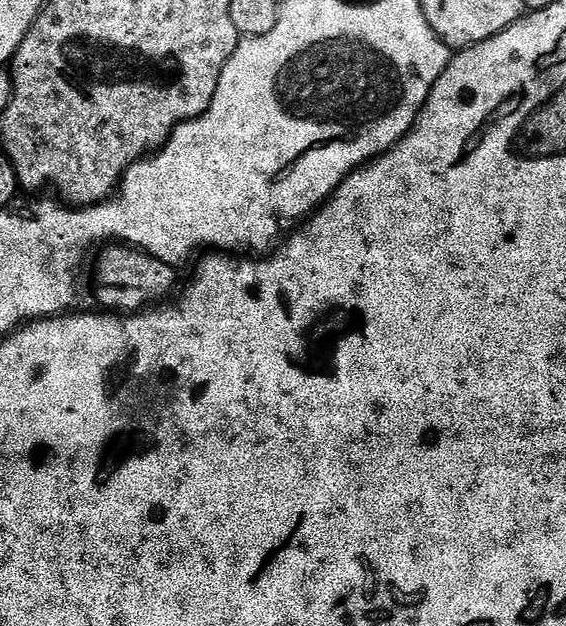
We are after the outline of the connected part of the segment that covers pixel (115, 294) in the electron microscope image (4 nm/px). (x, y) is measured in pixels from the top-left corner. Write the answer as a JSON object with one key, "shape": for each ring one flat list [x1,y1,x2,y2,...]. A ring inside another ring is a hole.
{"shape":[[123,243,105,244,99,253,100,258,96,261,96,297,104,304,105,310,117,315,138,313,157,303,167,302,177,292,177,270,162,263,162,259,154,259,154,255]]}

